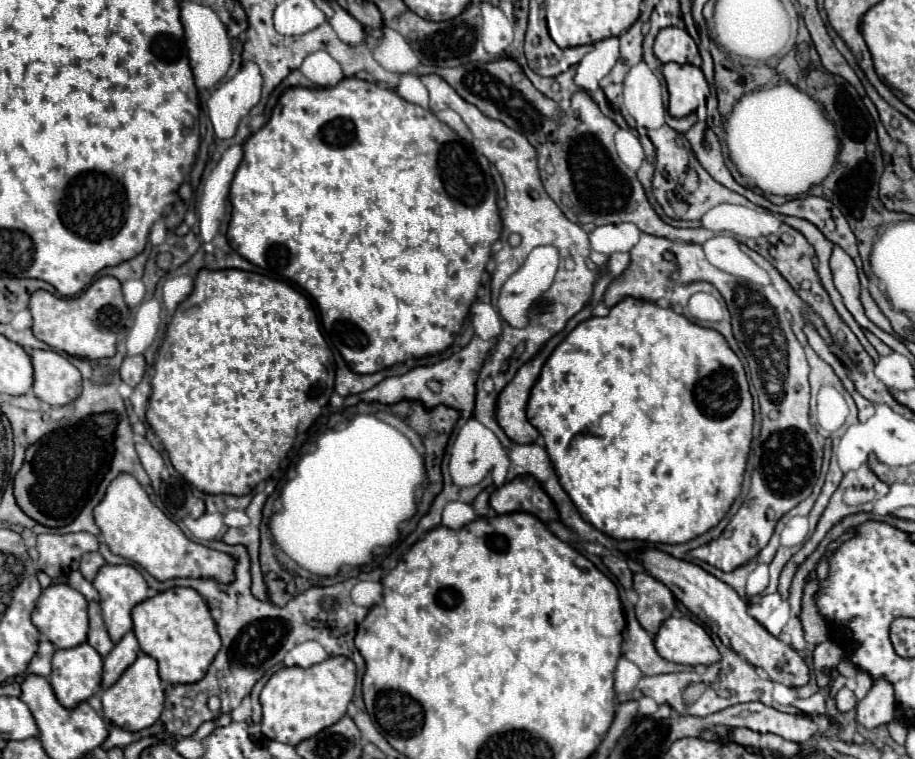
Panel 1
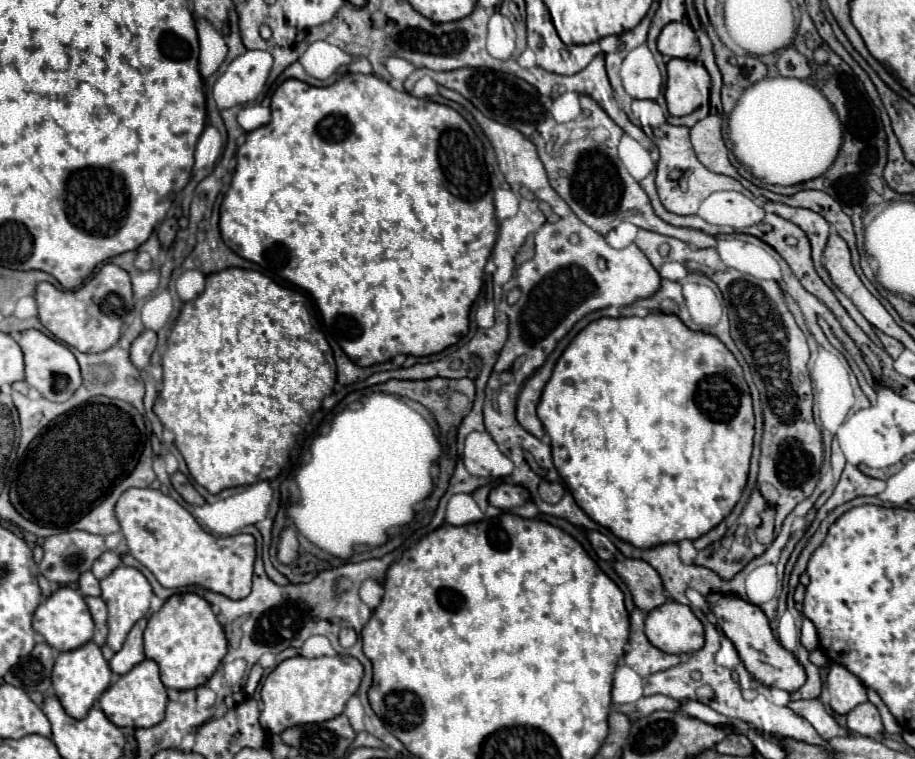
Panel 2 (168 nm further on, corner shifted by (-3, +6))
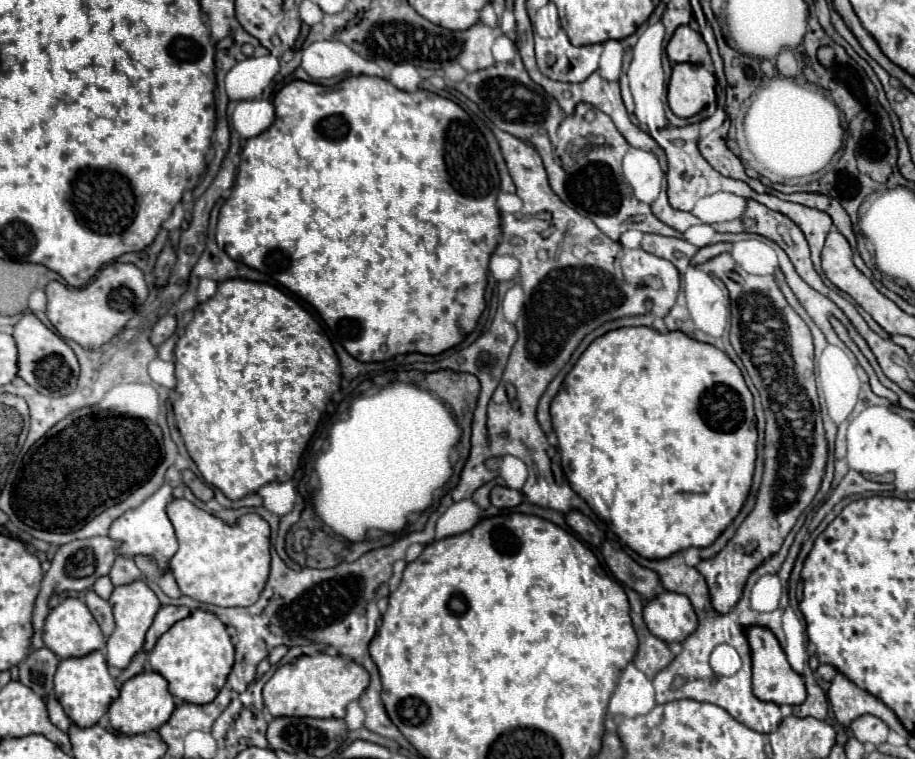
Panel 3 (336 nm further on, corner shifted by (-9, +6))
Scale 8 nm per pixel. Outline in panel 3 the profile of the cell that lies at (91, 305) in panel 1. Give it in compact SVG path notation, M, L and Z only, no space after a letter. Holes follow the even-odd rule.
M110 263L102 267L98 277L90 281L86 287L74 289L66 287L58 281L50 281L46 285L48 309L46 315L56 331L64 339L72 339L84 349L98 349L108 343L114 335L118 335L124 325L134 317L140 301L148 297L148 285L144 273L132 263Z

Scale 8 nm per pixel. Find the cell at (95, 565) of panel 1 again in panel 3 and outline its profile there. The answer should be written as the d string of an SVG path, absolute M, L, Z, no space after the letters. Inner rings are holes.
M118 557L114 561L114 567L108 577L112 579L114 585L128 585L134 581L146 581L146 575L136 567L134 561L130 561L126 557Z

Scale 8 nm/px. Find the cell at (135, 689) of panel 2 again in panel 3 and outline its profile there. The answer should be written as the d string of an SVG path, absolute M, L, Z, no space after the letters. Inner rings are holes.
M154 671L140 673L122 685L120 697L116 701L112 701L112 705L108 709L108 719L110 719L110 725L118 733L140 735L140 733L148 733L148 731L158 731L170 719L174 707L176 707L176 703L168 691L166 679Z

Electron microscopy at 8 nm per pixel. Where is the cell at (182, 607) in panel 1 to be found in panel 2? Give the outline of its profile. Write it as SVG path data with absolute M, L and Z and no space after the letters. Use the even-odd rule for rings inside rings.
M176 593L164 601L160 611L148 617L144 631L144 655L160 667L166 687L184 691L204 685L226 655L226 635L218 623L212 605L196 593Z

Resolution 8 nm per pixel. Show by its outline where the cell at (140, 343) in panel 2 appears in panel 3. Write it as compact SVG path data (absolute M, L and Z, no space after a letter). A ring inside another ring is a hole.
M164 315L164 317L154 325L154 331L152 331L152 337L150 337L152 345L154 345L154 347L162 345L162 343L174 333L174 329L176 329L176 317L174 317L174 315Z

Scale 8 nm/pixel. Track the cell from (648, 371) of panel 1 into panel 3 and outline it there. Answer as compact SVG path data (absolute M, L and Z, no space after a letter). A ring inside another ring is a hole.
M624 327L610 331L596 339L566 375L562 389L550 407L552 425L558 439L558 451L565 479L570 487L590 505L590 509L618 535L618 539L646 559L666 559L678 551L696 547L708 547L716 537L736 519L742 509L754 473L756 461L756 415L752 405L752 393L748 391L740 369L728 359L728 355L714 345L694 341L680 331L658 333L652 327Z

